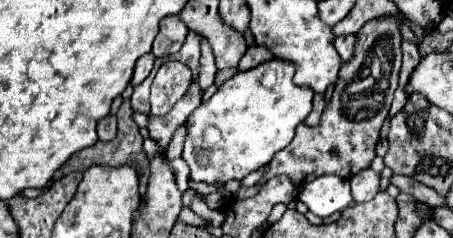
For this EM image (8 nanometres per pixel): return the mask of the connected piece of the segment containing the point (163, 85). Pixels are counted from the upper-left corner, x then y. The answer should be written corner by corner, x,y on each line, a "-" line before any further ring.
166,62
158,70
152,82
150,116
166,116
172,106
188,92
192,82
192,70
182,62

